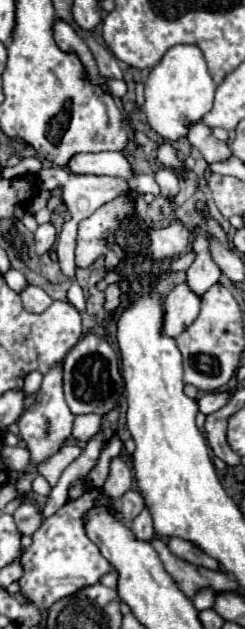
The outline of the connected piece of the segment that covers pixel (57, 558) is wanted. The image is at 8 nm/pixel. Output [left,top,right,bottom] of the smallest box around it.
[19,490,117,610]

